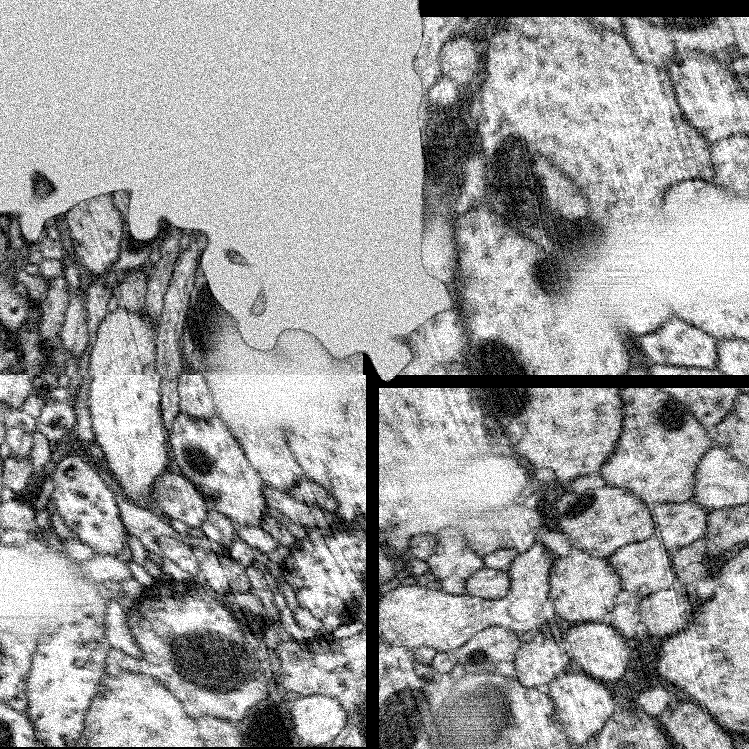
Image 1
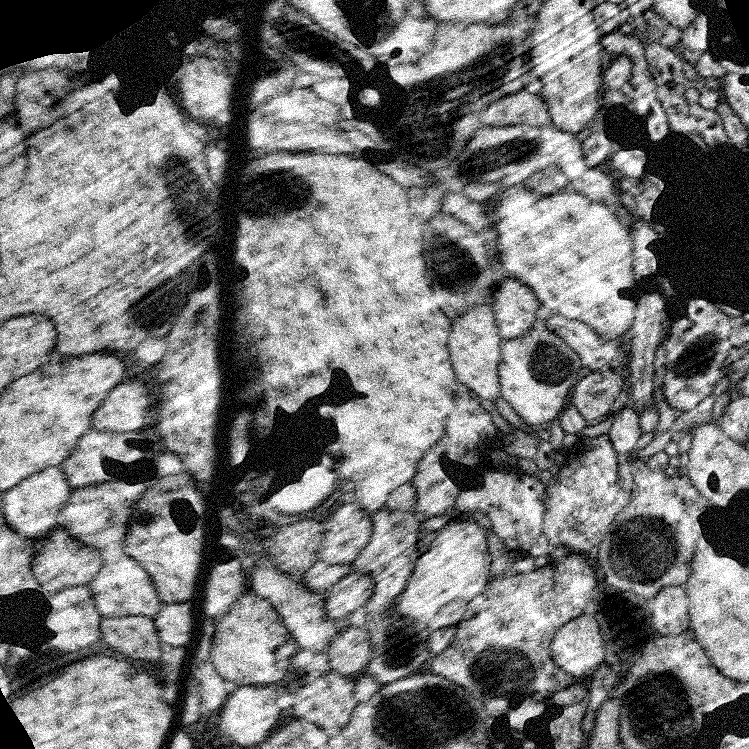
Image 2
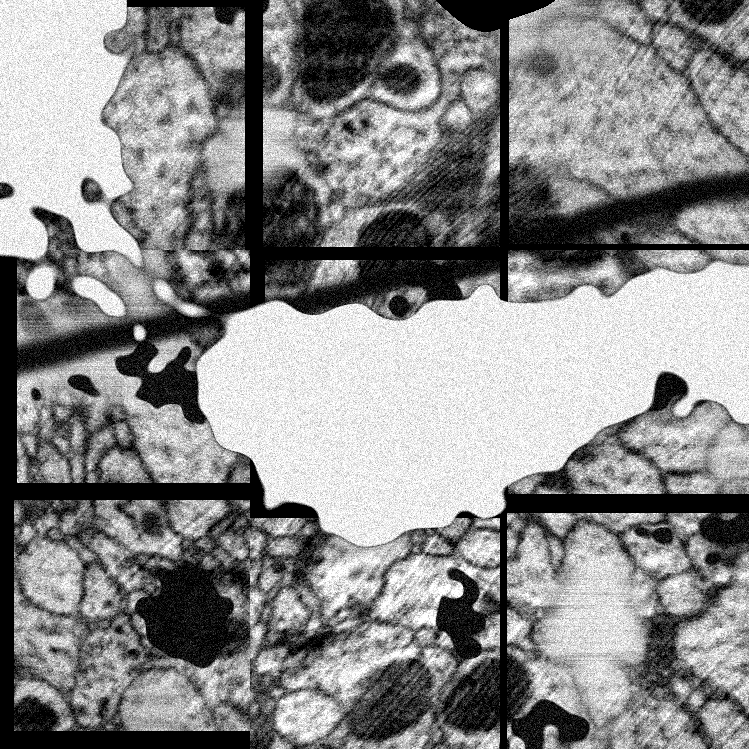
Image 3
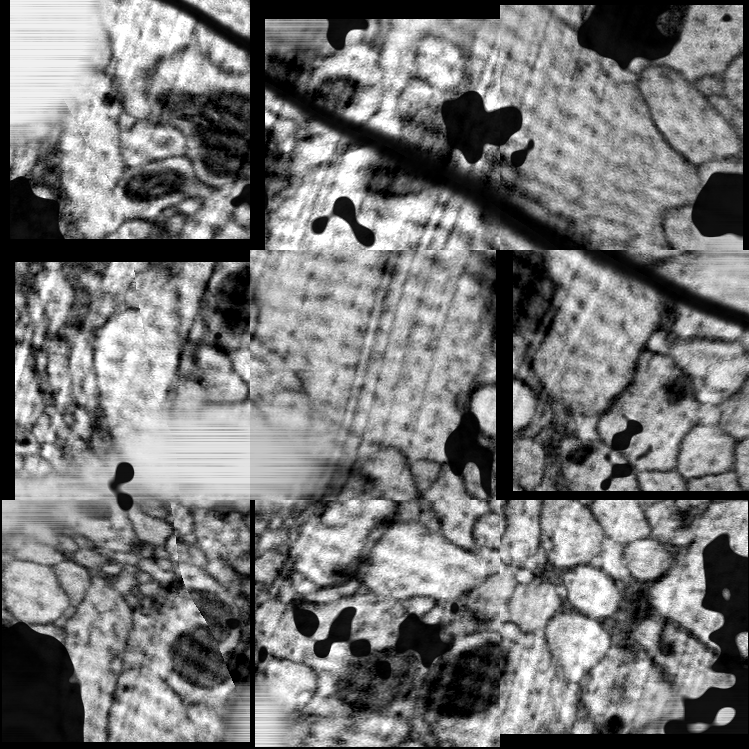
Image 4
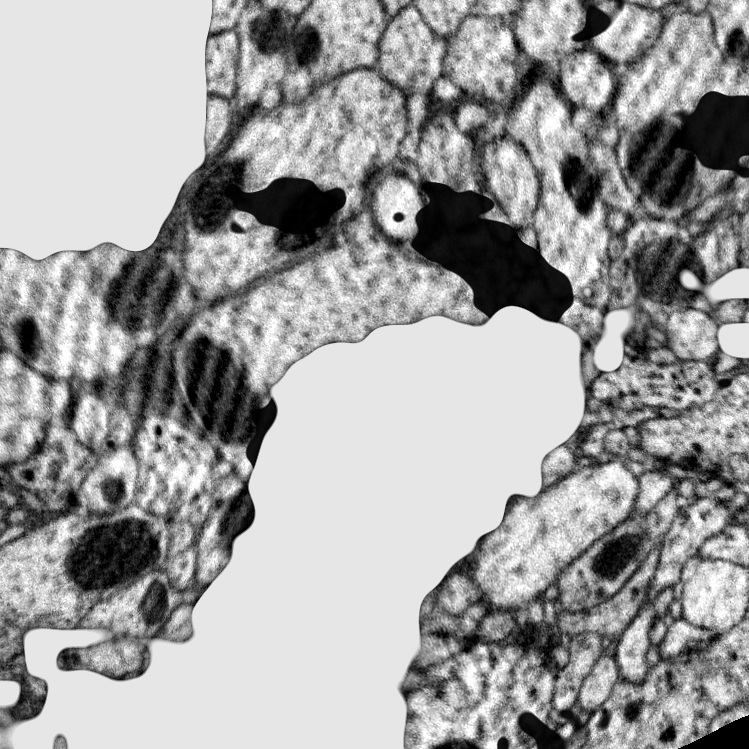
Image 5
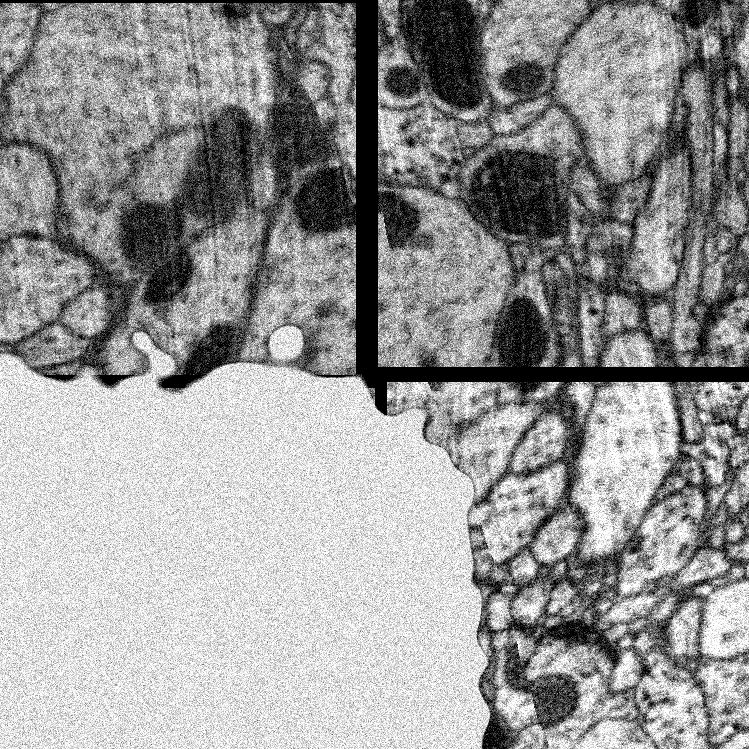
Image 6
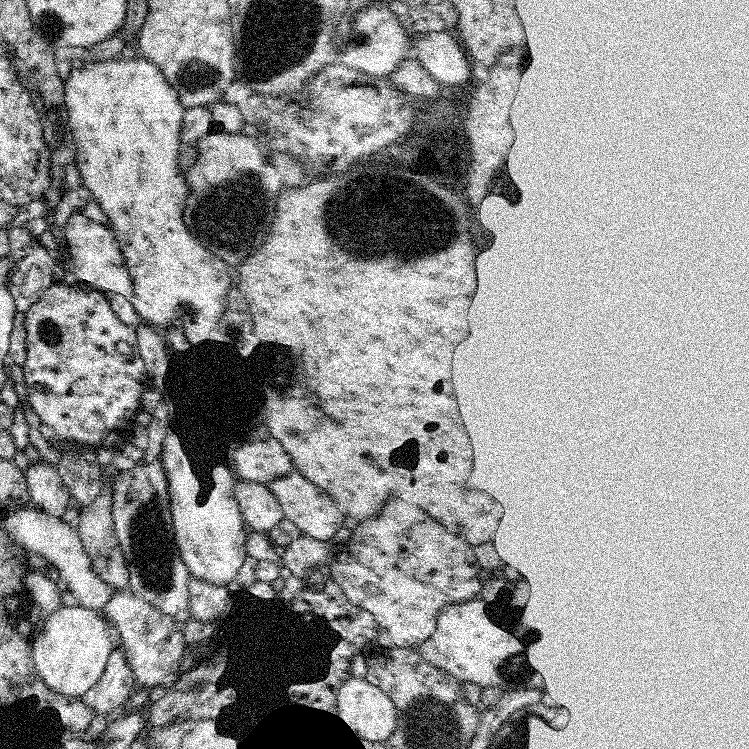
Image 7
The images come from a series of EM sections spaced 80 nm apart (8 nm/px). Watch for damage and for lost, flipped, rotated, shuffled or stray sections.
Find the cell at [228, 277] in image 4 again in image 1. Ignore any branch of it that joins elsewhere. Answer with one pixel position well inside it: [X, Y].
[207, 332]

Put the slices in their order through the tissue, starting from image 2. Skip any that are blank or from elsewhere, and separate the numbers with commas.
2, 4, 1, 6, 3, 5, 7

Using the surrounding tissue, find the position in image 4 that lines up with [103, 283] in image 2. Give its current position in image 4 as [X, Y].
[595, 197]

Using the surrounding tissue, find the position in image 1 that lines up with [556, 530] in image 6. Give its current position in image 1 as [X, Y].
[190, 498]

